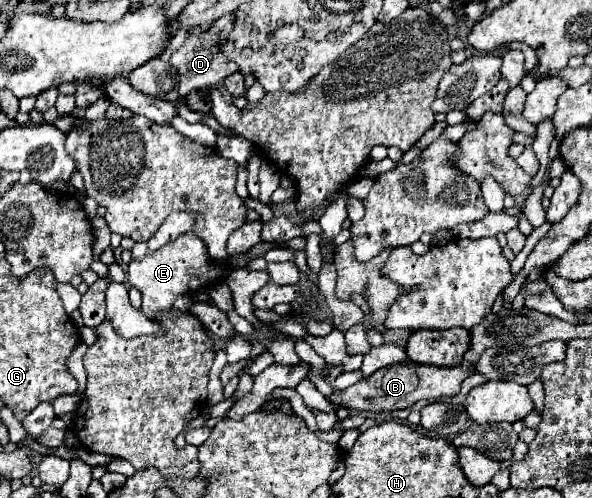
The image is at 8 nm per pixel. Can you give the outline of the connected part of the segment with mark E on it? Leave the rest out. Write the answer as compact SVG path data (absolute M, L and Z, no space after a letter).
M185 233L179 235L175 241L169 241L167 245L155 249L155 251L147 251L141 261L131 261L127 265L127 277L129 283L133 287L137 287L143 295L143 307L141 311L151 319L157 311L167 311L173 305L173 299L177 295L183 293L195 293L201 289L211 289L217 283L225 281L223 277L223 265L215 263L209 253L207 247L201 239L197 239L193 233Z

